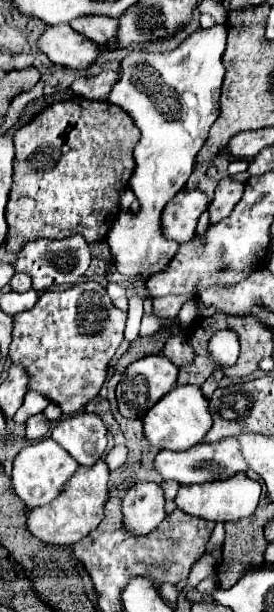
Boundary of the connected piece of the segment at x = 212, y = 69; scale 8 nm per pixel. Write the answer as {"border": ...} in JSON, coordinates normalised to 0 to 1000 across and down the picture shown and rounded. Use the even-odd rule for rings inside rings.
{"border":[[[785,38],[770,47],[719,47],[631,83],[558,87],[536,80],[478,83],[434,113],[434,129],[391,155],[391,165],[449,175],[515,214],[493,240],[493,279],[471,309],[515,332],[515,345],[478,351],[449,345],[391,381],[412,430],[442,449],[551,453],[595,443],[646,413],[646,397],[588,384],[580,355],[595,338],[682,299],[712,257],[755,230],[770,201],[799,191],[799,152],[821,123],[807,90],[821,83],[828,47]]]}

